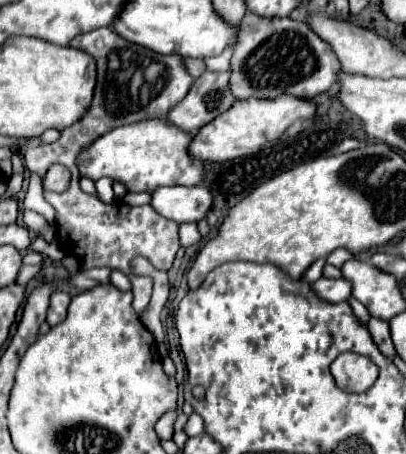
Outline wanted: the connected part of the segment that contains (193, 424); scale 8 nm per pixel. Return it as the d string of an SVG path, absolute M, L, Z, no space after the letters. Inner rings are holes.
M193 413L191 417L189 417L189 421L187 421L187 425L185 425L185 433L189 435L189 437L197 437L197 435L201 435L205 431L205 425L203 425L203 419L197 415L197 413Z

